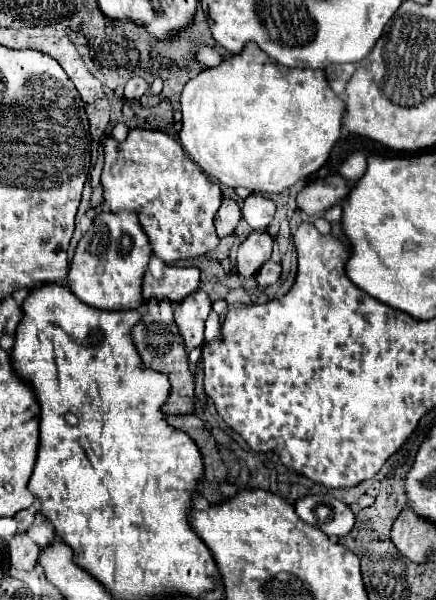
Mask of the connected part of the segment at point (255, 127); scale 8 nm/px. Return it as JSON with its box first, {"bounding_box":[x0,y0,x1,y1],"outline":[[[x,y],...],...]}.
{"bounding_box":[181,41,345,193],"outline":[[[249,41],[241,53],[223,59],[217,67],[203,69],[185,85],[181,111],[181,145],[207,175],[227,187],[247,187],[253,193],[281,193],[297,179],[315,173],[327,161],[341,133],[345,103],[331,91],[321,69],[283,69],[259,45]]]}

